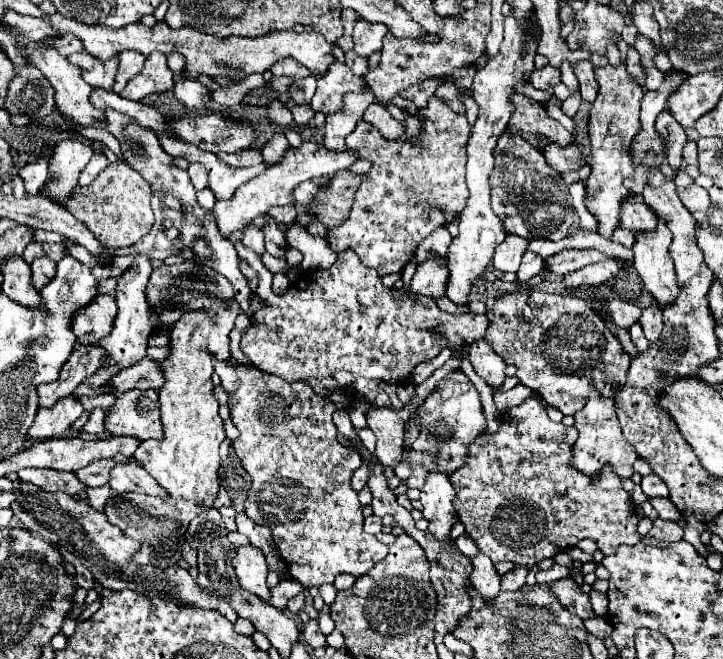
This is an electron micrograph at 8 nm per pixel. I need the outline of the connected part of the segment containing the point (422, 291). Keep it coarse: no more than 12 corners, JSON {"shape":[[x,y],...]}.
{"shape":[[444,259],[422,263],[410,283],[410,297],[444,297]]}

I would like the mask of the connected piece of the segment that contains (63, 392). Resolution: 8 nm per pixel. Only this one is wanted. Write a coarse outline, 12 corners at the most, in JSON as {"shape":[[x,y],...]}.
{"shape":[[76,345],[60,377],[40,385],[40,407],[54,405],[106,361],[100,345]]}

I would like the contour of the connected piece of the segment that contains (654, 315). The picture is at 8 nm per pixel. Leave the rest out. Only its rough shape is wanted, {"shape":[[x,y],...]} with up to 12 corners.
{"shape":[[662,309],[642,311],[640,325],[650,343],[656,343],[662,331]]}

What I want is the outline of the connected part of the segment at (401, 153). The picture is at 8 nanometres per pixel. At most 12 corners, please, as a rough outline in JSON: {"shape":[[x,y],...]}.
{"shape":[[444,99],[390,141],[360,121],[372,169],[326,229],[380,277],[468,201],[470,125]]}

